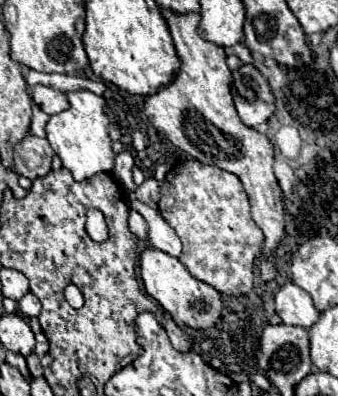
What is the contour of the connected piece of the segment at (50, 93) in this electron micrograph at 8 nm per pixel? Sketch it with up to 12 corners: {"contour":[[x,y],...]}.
{"contour":[[33,86],[33,102],[47,114],[69,108],[67,94],[49,86]]}

